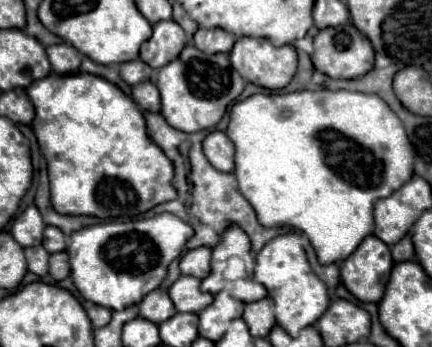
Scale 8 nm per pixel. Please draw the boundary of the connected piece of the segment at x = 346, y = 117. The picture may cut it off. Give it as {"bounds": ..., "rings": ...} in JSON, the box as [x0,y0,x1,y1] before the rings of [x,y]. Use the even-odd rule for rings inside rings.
{"bounds":[227,89,413,265],"rings":[[[319,89],[319,91],[275,93],[275,95],[251,95],[251,97],[243,99],[243,101],[237,101],[231,107],[227,135],[235,143],[235,177],[237,177],[239,189],[241,189],[243,197],[253,205],[253,209],[257,213],[257,219],[261,221],[261,225],[269,225],[269,227],[289,225],[293,229],[303,231],[309,237],[311,245],[315,247],[317,259],[319,259],[321,265],[339,263],[345,257],[349,257],[349,253],[353,253],[353,249],[357,249],[357,245],[367,235],[371,235],[373,229],[375,229],[375,223],[373,223],[373,205],[375,205],[375,199],[389,197],[393,191],[397,191],[401,185],[405,185],[405,181],[409,181],[413,177],[413,145],[407,139],[407,133],[405,133],[405,127],[403,127],[401,119],[377,95],[365,95],[365,93],[343,91],[343,89],[339,89],[339,91]]]}

